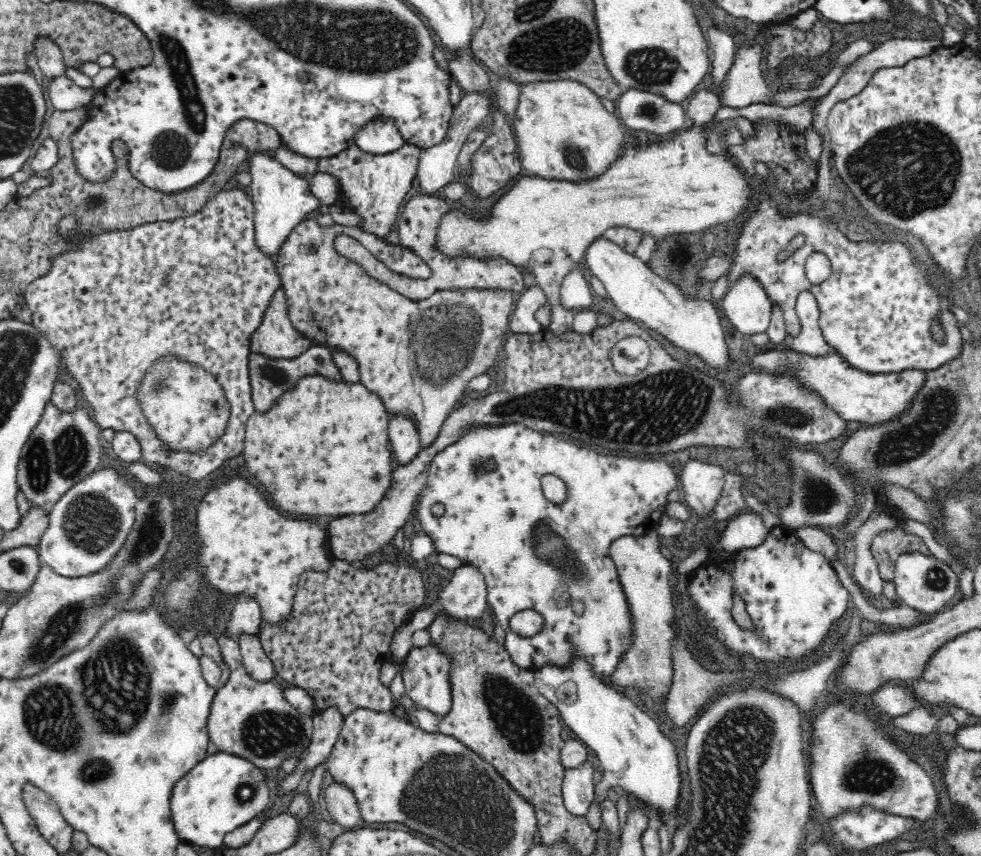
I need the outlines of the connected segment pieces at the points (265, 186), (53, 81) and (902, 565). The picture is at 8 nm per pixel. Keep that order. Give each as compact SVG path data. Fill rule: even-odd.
M258 151L248 156L248 170L251 184L250 199L256 210L255 225L258 230L258 245L262 251L276 256L292 228L304 221L308 214L320 206L319 201L312 196L306 180L298 178L297 174L288 170L267 151Z
M64 73L48 78L48 84L46 84L46 94L48 94L55 110L59 111L72 110L88 105L96 90L97 88L94 86L90 89L78 87Z
M904 552L900 554L895 560L895 576L892 581L895 583L897 596L907 606L925 614L925 618L944 611L961 595L959 578L956 572L952 570L950 565L932 554L929 556L920 552Z

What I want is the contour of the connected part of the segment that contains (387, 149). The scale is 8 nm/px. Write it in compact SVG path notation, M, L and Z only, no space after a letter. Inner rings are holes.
M376 118L373 121L365 124L358 132L354 135L353 144L356 145L363 153L376 155L385 155L400 150L405 145L404 137L401 132L397 129L397 126L392 120L384 118Z

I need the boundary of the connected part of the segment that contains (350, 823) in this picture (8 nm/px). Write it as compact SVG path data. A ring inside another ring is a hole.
M332 783L324 790L327 810L333 822L338 822L342 828L354 831L364 824L354 795L342 785Z

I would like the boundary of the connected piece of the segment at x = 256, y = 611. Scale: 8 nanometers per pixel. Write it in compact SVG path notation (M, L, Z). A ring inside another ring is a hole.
M245 592L236 594L230 620L226 623L226 635L248 633L257 634L260 624L261 606L259 599Z

